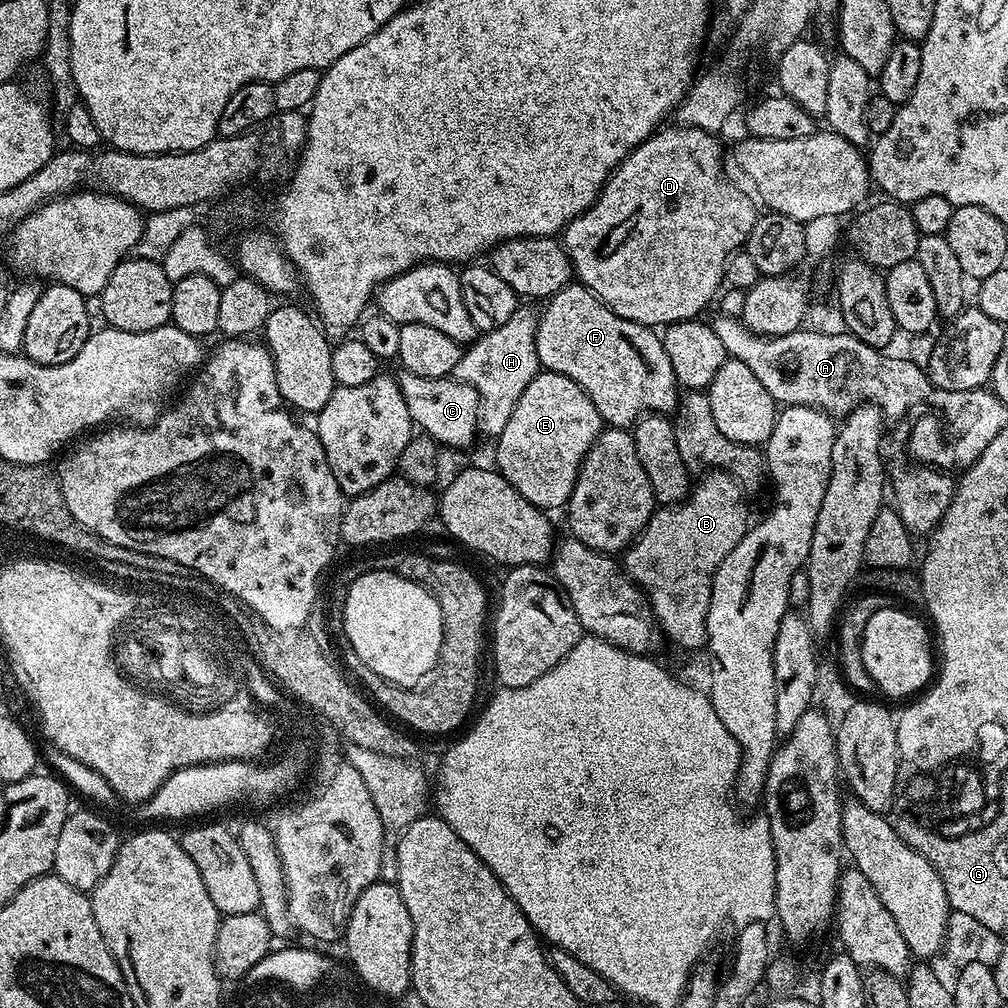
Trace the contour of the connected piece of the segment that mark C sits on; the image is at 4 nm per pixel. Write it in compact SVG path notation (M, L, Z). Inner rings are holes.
M405 371L399 373L398 381L402 398L406 398L406 410L410 410L413 425L423 435L431 436L445 449L468 448L475 442L480 427L480 395L474 386L447 376L421 378L419 374Z

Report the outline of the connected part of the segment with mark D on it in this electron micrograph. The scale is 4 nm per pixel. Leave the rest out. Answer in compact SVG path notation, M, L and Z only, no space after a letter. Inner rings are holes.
M683 126L661 127L647 140L644 140L632 153L626 157L618 167L612 171L598 198L581 216L576 216L564 225L562 243L566 254L572 259L572 271L575 279L592 293L614 314L626 318L630 322L647 324L649 326L667 326L679 320L695 320L701 315L700 311L708 303L717 299L724 284L724 267L737 252L747 245L750 230L754 230L754 222L758 215L758 204L751 195L747 196L740 188L735 188L724 177L724 160L720 157L720 144L715 135L706 130L686 128Z

